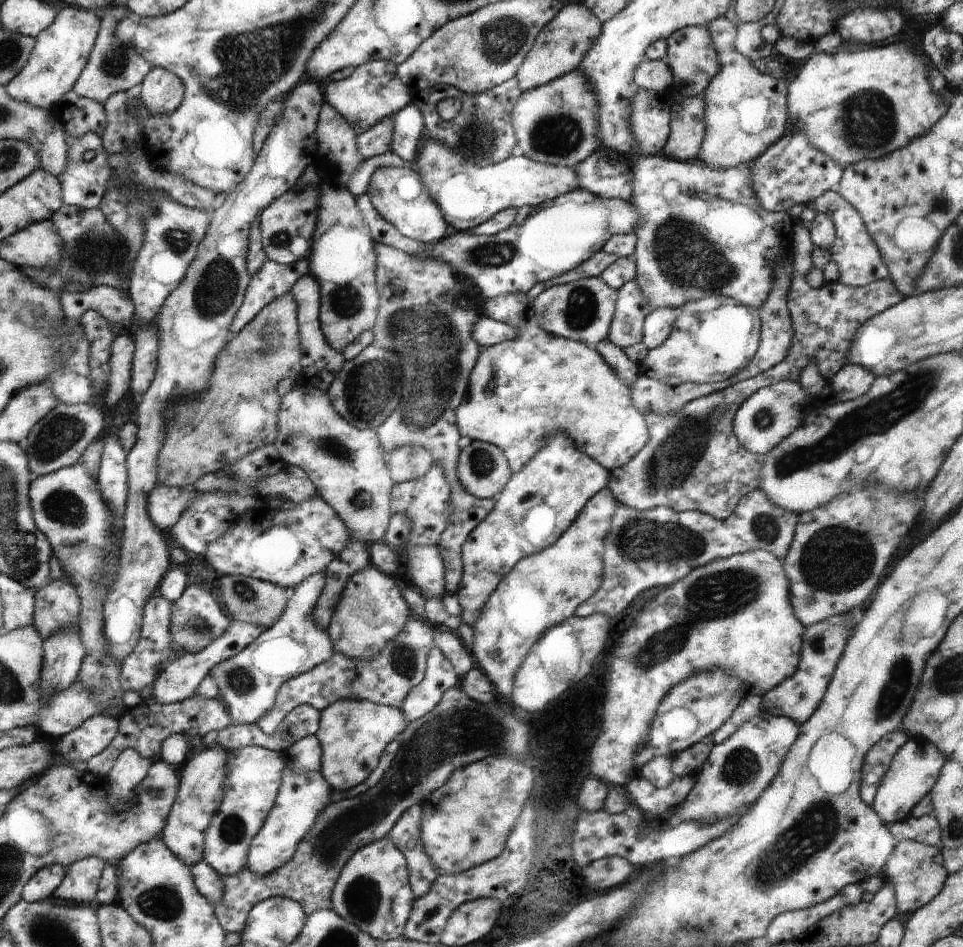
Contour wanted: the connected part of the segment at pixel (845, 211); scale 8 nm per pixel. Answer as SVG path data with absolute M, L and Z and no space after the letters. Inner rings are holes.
M826 190L812 204L806 204L799 221L809 225L814 221L818 212L832 216L835 242L832 242L831 262L836 262L836 266L839 267L839 283L852 287L862 287L878 280L889 279L888 268L882 260L882 254L880 254L874 238L868 234L860 214L856 214L856 210L837 191Z

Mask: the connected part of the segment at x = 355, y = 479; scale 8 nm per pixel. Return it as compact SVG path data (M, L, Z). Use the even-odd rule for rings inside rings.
M296 384L293 390L290 390L286 396L284 396L284 400L282 400L282 408L284 410L280 410L279 418L279 437L273 443L273 446L276 446L276 450L278 450L278 454L285 461L287 465L291 465L294 467L300 467L302 470L307 472L307 475L310 476L311 481L315 484L317 494L332 508L334 508L336 514L340 516L340 519L343 520L344 524L347 526L347 530L350 533L348 536L347 546L340 552L339 558L331 563L328 567L328 571L326 573L326 588L323 590L323 593L320 594L319 601L316 602L315 609L312 610L312 620L316 622L316 628L320 628L320 630L331 630L332 619L334 618L335 612L338 609L339 602L343 598L343 591L347 588L347 584L351 581L351 578L354 577L360 570L367 569L368 566L372 566L371 562L371 550L376 545L379 544L386 537L388 526L390 525L390 519L392 515L391 510L391 491L393 486L395 485L390 476L390 471L388 470L386 464L386 456L384 455L383 444L380 443L379 434L377 430L374 429L359 429L358 427L352 426L351 423L348 423L346 419L339 415L339 412L335 410L334 404L330 400L330 396L327 392L322 392L318 388L314 386L310 386L310 384L306 384L306 386L300 386L300 384Z

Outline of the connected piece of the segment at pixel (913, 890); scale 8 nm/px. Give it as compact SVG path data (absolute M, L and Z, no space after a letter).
M904 840L898 842L884 867L884 875L892 882L897 903L897 914L913 914L932 901L942 888L947 878L947 869L943 862L943 854L938 848Z

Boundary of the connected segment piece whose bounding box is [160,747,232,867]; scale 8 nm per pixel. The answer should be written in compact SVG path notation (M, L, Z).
M205 748L189 757L189 760L179 769L179 793L167 826L162 830L161 841L167 844L172 852L188 867L203 861L204 832L210 826L212 816L220 809L224 797L224 782L226 782L226 760L232 749Z

